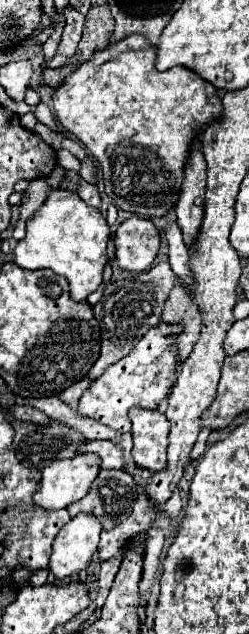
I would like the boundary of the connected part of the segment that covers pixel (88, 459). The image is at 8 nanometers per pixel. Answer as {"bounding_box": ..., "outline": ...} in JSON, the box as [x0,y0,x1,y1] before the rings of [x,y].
{"bounding_box":[33,454,99,510],"outline":[[[77,454],[69,460],[57,460],[43,470],[33,502],[43,510],[67,508],[89,492],[97,472],[99,458],[95,454]]]}

